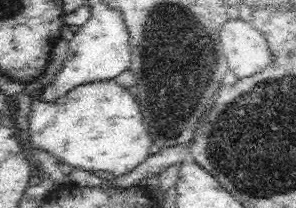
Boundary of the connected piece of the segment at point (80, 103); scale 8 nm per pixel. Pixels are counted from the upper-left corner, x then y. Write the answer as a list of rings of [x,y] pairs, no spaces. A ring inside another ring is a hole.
[[[114,79],[79,85],[54,102],[34,99],[30,115],[30,145],[56,157],[57,161],[67,169],[77,167],[83,171],[107,171],[123,175],[145,161],[150,156],[148,153],[151,145],[154,144],[149,128],[145,126],[141,109],[135,101],[135,95],[131,95],[131,91],[121,87]]]

